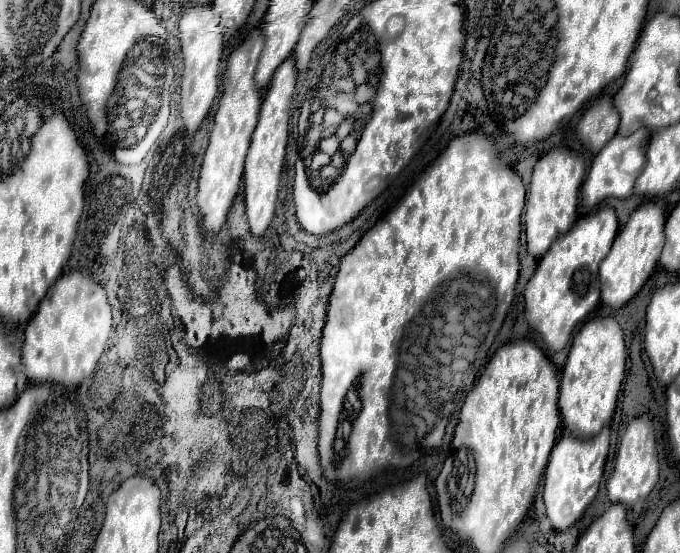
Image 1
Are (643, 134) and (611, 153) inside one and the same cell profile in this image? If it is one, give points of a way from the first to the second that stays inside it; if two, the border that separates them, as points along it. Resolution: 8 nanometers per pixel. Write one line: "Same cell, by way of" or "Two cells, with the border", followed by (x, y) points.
Same cell, by way of (626, 143)

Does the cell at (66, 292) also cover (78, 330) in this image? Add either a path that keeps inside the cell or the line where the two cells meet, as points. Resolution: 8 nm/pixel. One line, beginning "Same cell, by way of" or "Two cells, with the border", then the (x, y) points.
Same cell, by way of (72, 311)

